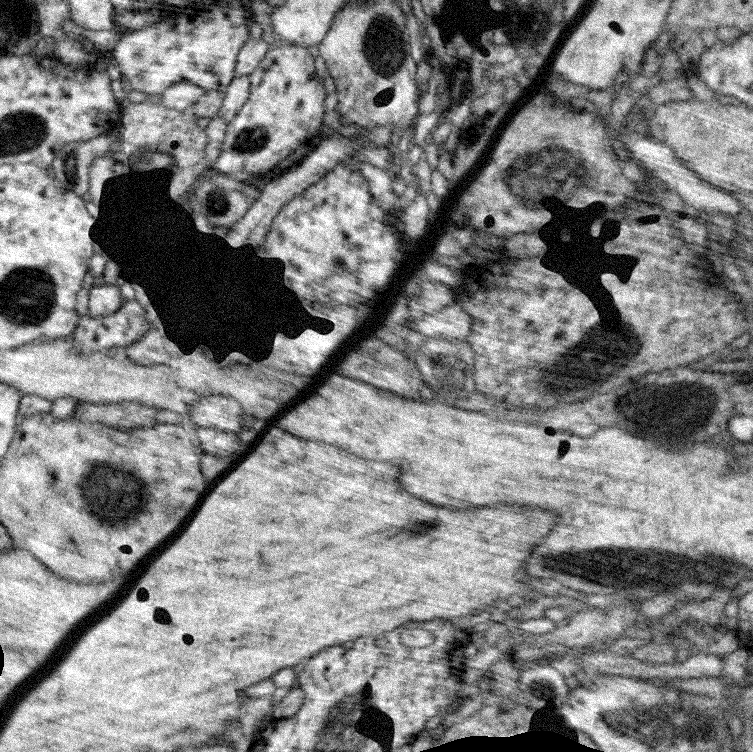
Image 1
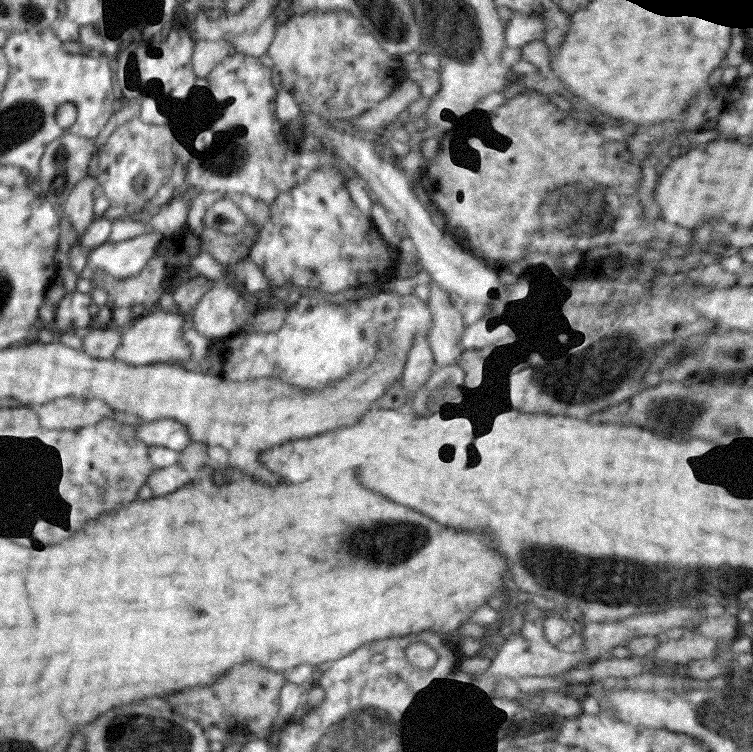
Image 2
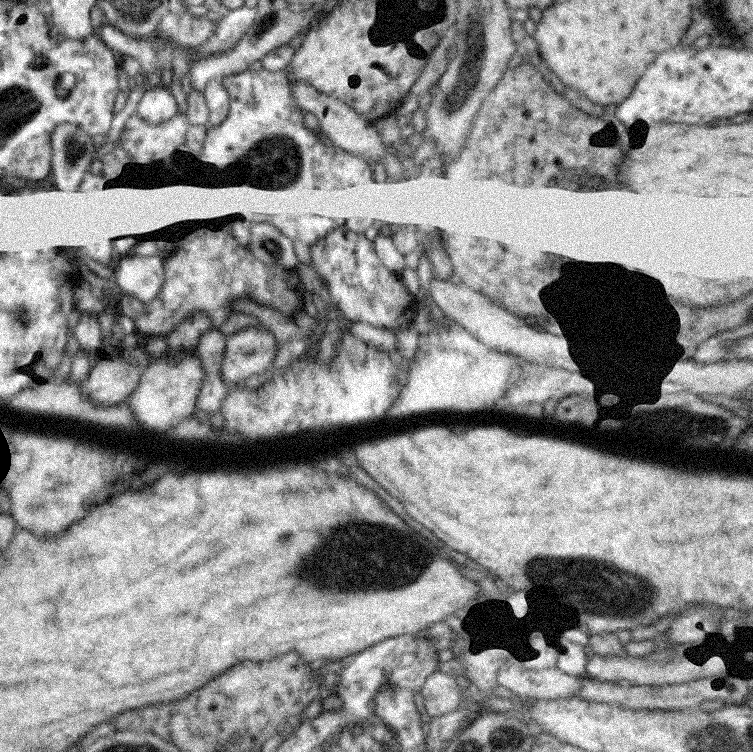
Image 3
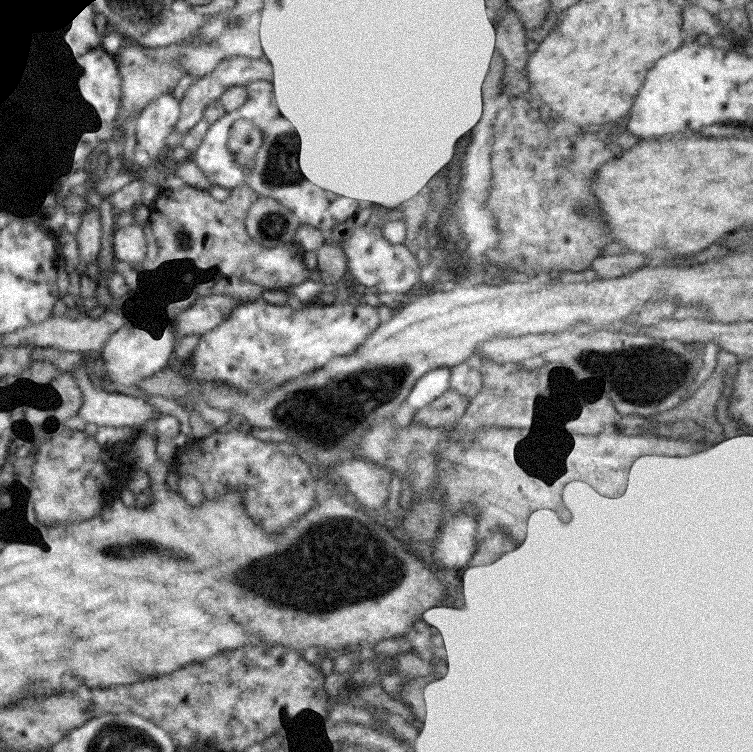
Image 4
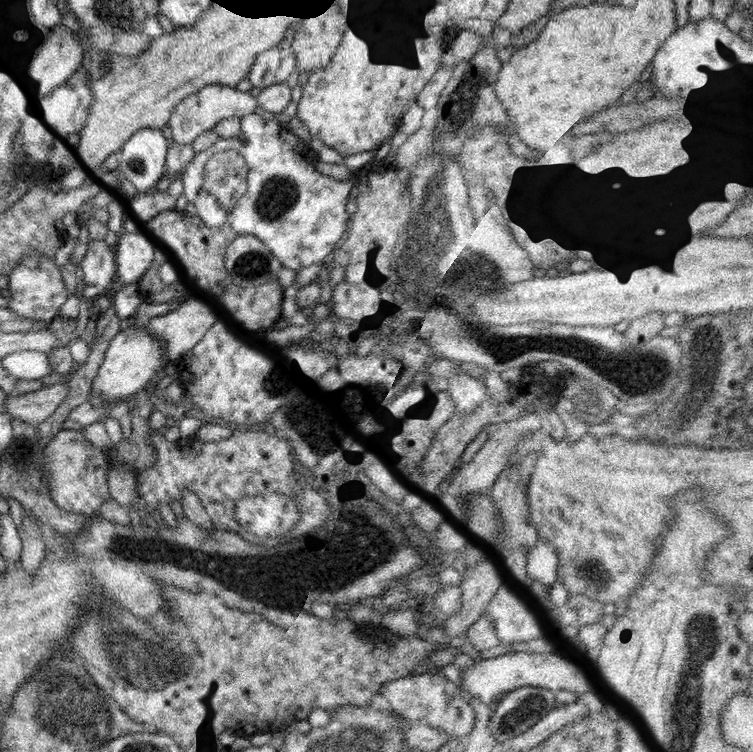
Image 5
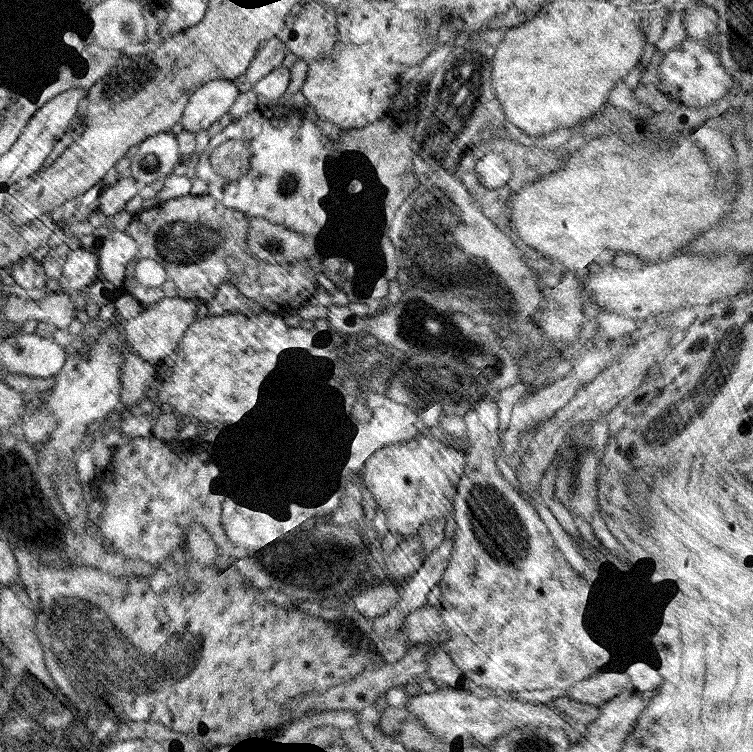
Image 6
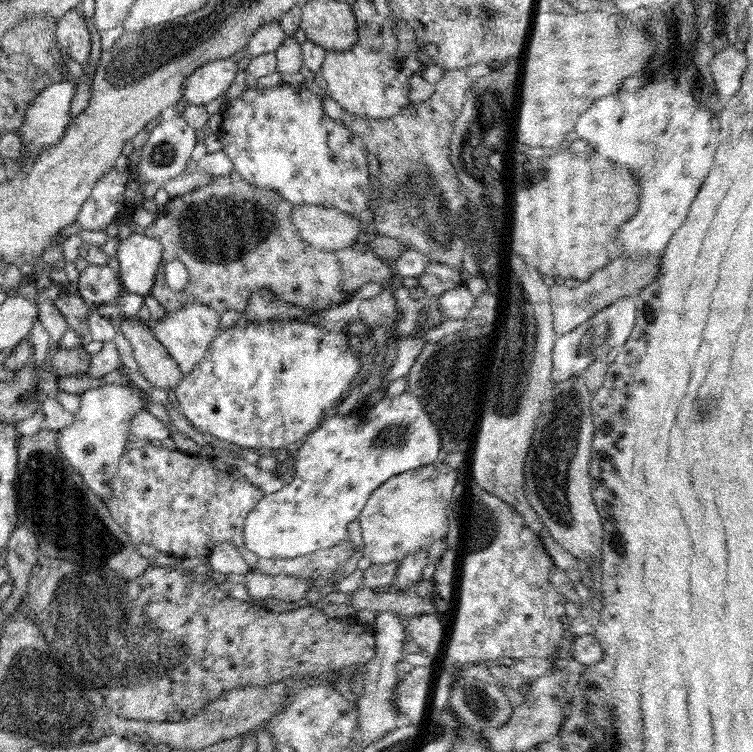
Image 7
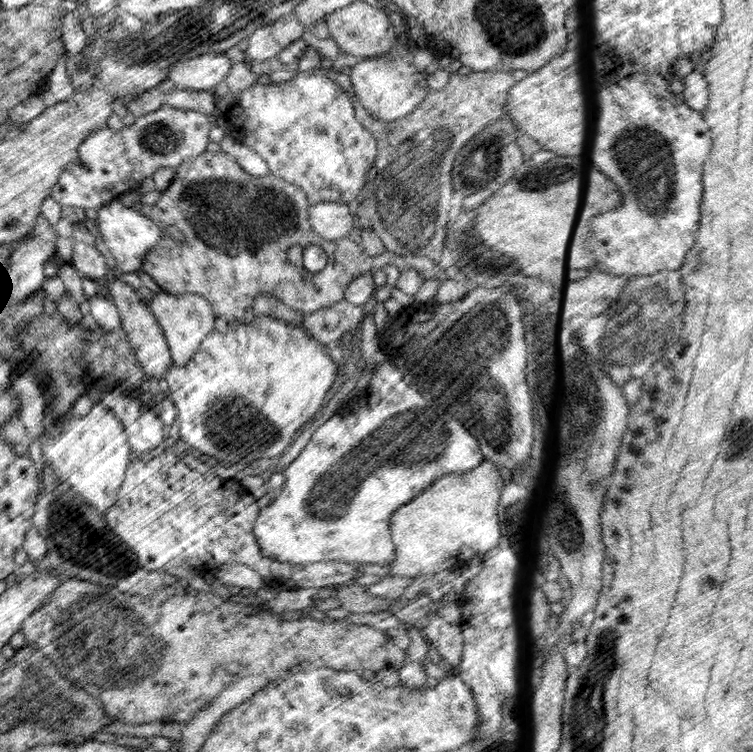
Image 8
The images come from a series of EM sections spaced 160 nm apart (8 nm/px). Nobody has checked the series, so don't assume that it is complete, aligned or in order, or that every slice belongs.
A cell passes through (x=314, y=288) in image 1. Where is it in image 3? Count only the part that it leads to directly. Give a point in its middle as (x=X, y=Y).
(x=355, y=277)

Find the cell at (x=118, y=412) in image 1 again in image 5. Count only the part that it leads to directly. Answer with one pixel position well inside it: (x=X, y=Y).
(x=35, y=407)

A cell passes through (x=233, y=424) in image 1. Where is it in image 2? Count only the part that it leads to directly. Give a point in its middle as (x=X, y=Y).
(x=170, y=434)

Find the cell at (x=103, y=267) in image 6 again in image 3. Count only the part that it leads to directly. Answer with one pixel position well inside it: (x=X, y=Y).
(x=144, y=277)

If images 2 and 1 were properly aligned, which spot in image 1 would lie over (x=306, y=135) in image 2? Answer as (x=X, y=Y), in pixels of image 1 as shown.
(x=346, y=136)

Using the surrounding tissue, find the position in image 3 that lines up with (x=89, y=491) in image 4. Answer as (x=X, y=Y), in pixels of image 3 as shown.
(x=95, y=487)

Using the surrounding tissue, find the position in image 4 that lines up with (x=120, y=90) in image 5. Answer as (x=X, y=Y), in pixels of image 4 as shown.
(x=136, y=74)

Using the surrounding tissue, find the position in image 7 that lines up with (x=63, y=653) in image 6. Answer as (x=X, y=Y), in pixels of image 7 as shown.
(x=68, y=626)

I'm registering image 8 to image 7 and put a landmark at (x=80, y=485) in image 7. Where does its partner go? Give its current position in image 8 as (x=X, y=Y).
(x=93, y=501)

